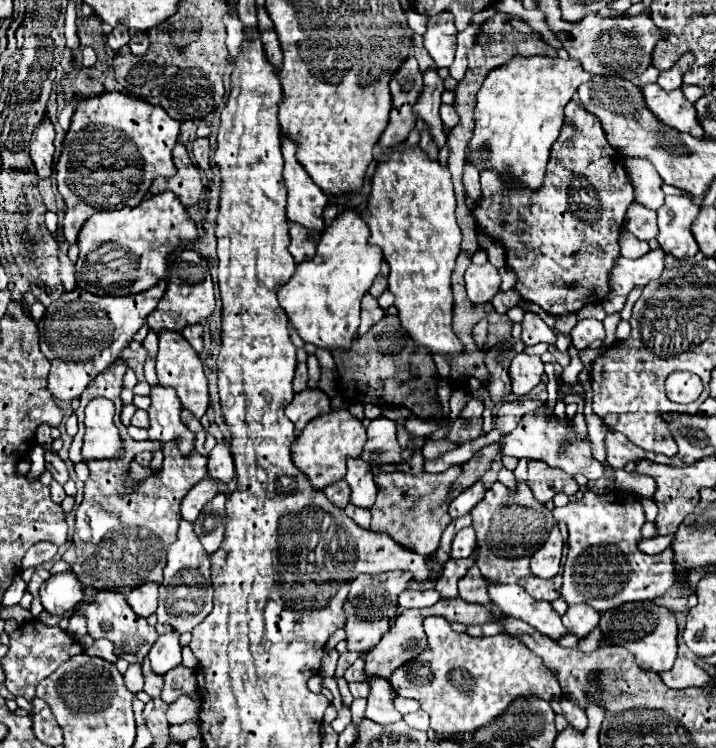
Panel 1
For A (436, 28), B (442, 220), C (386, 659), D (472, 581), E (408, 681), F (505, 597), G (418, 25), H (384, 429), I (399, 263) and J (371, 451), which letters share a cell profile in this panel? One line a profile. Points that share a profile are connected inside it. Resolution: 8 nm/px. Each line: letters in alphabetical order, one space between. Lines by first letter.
A
B I
C
D
E
F
G
H J

